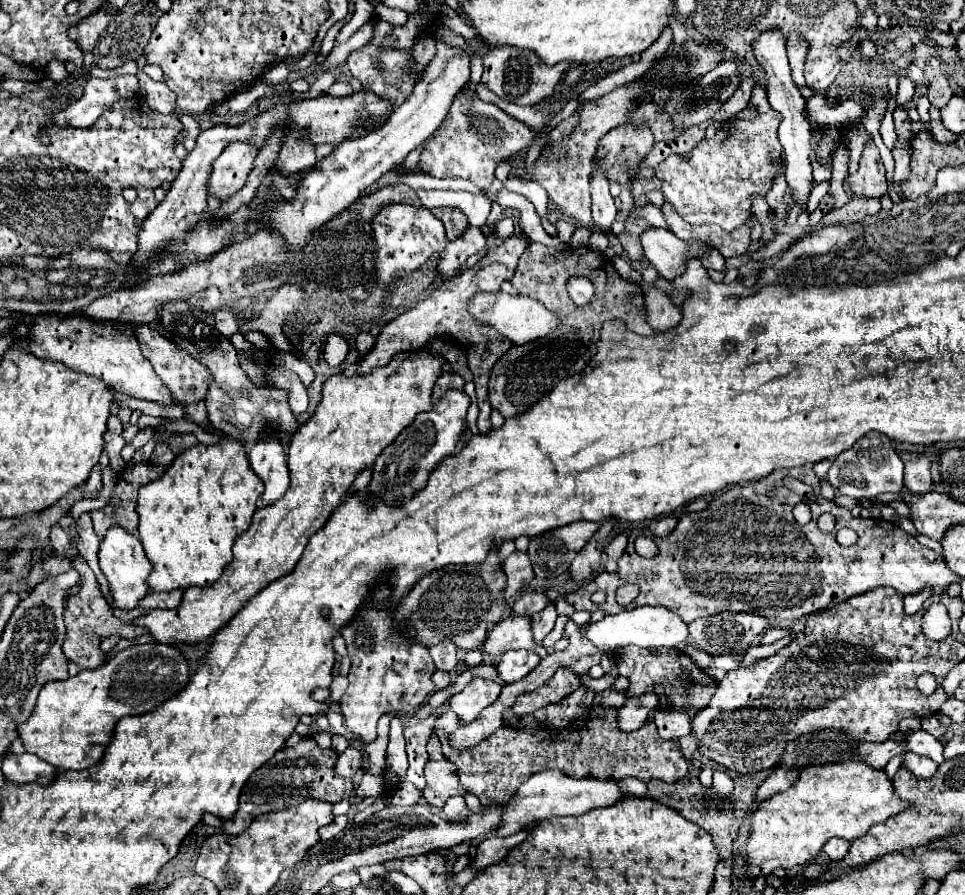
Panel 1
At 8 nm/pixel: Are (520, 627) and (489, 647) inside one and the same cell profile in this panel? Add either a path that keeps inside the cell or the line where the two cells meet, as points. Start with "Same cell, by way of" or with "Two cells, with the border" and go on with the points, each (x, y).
Same cell, by way of (507, 639)

